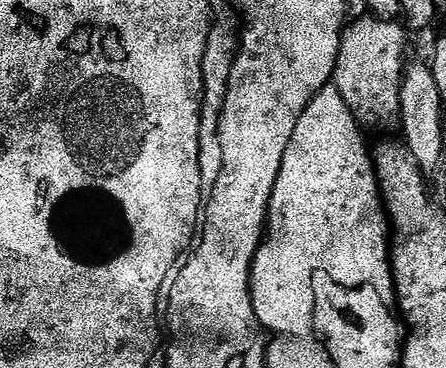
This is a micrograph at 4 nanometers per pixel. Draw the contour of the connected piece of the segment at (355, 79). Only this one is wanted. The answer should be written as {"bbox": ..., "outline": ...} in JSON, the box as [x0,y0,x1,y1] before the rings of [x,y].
{"bbox":[333,16,407,127],"outline":[[[366,16],[348,25],[339,40],[333,85],[364,127],[387,122],[399,113],[399,83],[405,73],[403,53],[407,50],[404,27],[398,21]]]}

